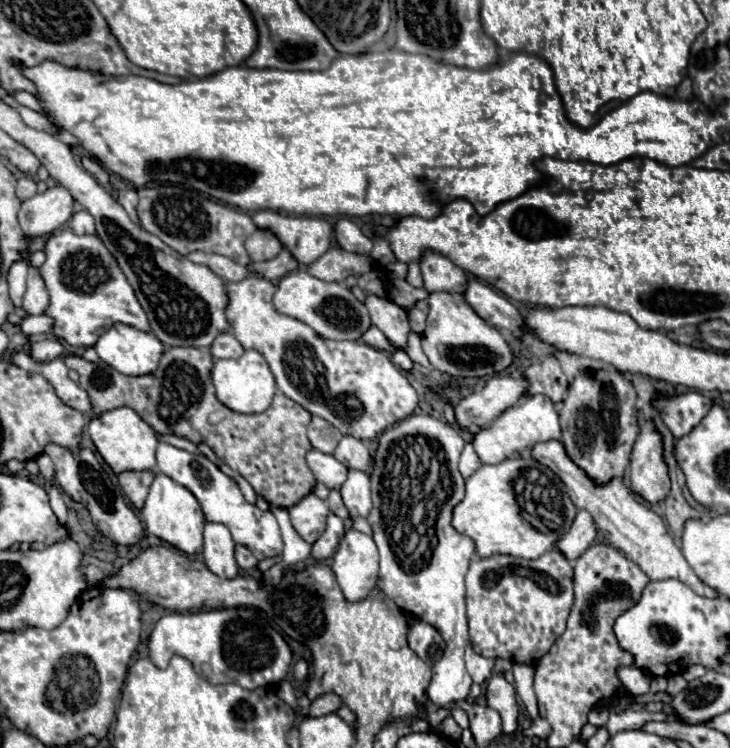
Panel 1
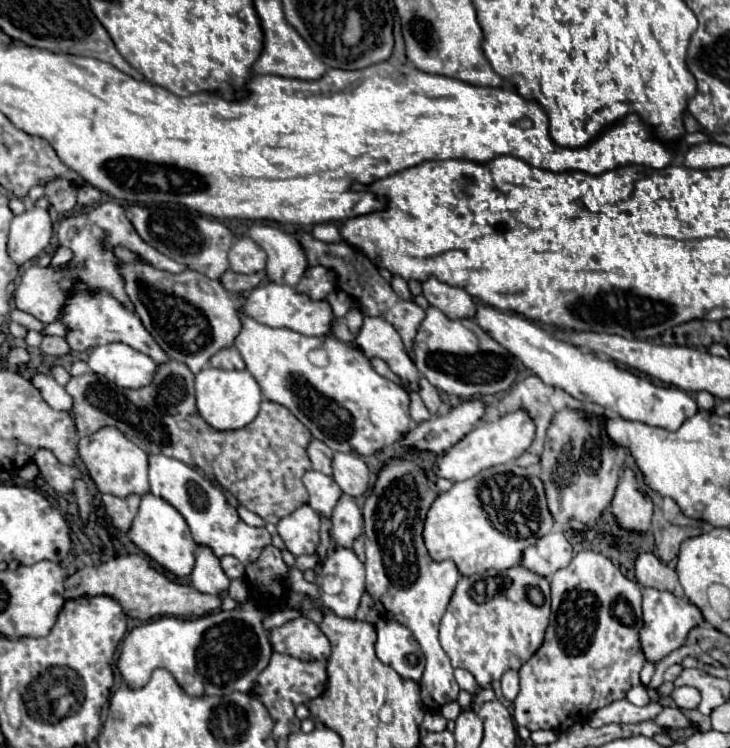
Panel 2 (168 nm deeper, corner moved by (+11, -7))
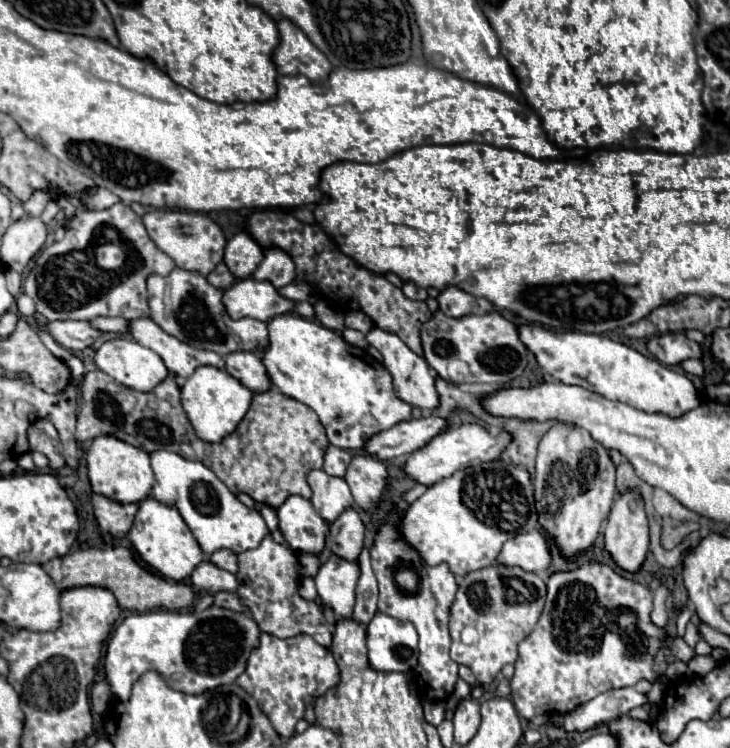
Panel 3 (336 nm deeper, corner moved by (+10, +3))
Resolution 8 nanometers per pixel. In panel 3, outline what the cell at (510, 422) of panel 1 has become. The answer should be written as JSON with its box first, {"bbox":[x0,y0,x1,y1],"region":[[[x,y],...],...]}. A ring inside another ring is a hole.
{"bbox":[404,424,510,486],"region":[[[462,424],[458,428],[450,428],[448,432],[434,436],[426,446],[422,446],[420,450],[408,454],[408,458],[404,460],[404,472],[414,482],[432,486],[438,480],[452,476],[456,470],[464,470],[468,466],[478,466],[482,462],[496,460],[502,454],[502,450],[508,446],[508,442],[510,442],[508,432],[500,432],[498,436],[490,436],[478,424]]]}

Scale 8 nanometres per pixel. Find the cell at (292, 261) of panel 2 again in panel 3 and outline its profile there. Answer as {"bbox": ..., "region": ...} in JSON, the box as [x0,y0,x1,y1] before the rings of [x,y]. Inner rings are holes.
{"bbox":[252,248,296,288],"region":[[[268,248],[262,264],[256,268],[252,278],[260,282],[270,282],[272,286],[282,288],[294,280],[294,272],[296,272],[294,262],[290,256],[286,256],[286,252],[278,248]]]}

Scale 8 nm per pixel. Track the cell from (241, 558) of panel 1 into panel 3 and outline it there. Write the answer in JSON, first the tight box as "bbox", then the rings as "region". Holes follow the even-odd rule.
{"bbox":[208,550,238,572],"region":[[[216,550],[214,554],[210,554],[208,558],[214,566],[222,568],[222,570],[228,570],[228,572],[236,572],[238,570],[238,562],[236,562],[236,554],[230,552],[230,550]]]}

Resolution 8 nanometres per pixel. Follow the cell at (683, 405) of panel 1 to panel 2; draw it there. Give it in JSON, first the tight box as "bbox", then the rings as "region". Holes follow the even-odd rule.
{"bbox":[473,304,699,430],"region":[[[477,304],[473,320],[505,350],[523,362],[533,374],[537,374],[545,384],[555,386],[571,394],[579,402],[597,404],[599,408],[619,414],[627,420],[643,422],[649,426],[659,426],[665,430],[679,430],[687,418],[691,418],[699,408],[693,396],[675,386],[655,386],[643,376],[637,376],[615,362],[581,350],[569,342],[557,340],[551,332],[541,330],[523,316],[501,312],[487,304]]]}

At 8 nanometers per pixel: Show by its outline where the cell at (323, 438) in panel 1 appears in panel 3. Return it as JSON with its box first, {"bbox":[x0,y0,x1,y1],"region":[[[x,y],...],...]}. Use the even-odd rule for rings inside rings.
{"bbox":[324,446,352,478],"region":[[[328,446],[326,456],[324,456],[324,472],[330,474],[330,476],[344,478],[350,460],[352,460],[352,456],[350,456],[346,450],[342,450],[342,448],[334,448],[334,446]]]}

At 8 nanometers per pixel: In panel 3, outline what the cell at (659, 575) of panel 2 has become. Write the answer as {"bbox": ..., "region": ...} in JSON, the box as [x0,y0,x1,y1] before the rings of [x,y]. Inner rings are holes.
{"bbox":[652,586,668,628],"region":[[[662,586],[662,590],[656,590],[654,592],[654,612],[652,612],[652,620],[654,620],[654,624],[658,624],[662,628],[668,622],[668,616],[666,616],[666,596],[668,596],[666,586]]]}

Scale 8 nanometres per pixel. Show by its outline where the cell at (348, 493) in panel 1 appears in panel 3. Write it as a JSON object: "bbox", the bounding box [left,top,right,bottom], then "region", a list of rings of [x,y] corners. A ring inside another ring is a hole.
{"bbox":[330,510,364,562],"region":[[[346,510],[338,520],[330,524],[330,536],[334,540],[332,552],[348,562],[358,562],[364,548],[364,524],[356,510]]]}

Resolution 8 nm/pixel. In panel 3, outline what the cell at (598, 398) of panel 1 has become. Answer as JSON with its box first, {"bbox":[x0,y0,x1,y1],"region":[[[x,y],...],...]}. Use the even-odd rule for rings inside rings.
{"bbox":[534,422,616,560],"region":[[[558,422],[542,438],[534,474],[538,524],[554,538],[564,560],[574,560],[596,542],[600,526],[608,518],[616,498],[614,474],[616,466],[612,464],[608,450],[592,440],[586,430]]]}

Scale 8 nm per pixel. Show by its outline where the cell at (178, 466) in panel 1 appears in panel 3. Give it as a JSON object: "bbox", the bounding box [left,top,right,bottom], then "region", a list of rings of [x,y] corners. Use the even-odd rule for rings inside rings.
{"bbox":[150,450,268,556],"region":[[[168,450],[152,452],[150,458],[156,474],[156,486],[152,488],[152,496],[160,504],[174,506],[180,512],[180,516],[188,524],[190,532],[194,534],[206,556],[210,556],[220,548],[228,548],[234,554],[240,554],[244,550],[256,548],[268,534],[268,526],[262,514],[256,508],[244,506],[236,498],[236,494],[232,494],[218,480],[218,476],[212,470],[208,470],[202,462],[186,460]]]}

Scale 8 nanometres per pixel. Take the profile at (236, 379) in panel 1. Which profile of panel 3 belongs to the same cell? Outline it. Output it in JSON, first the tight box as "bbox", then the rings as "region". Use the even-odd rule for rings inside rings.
{"bbox":[182,366,252,442],"region":[[[200,366],[182,386],[182,408],[192,424],[196,436],[204,442],[220,442],[228,434],[232,434],[238,422],[244,418],[252,402],[252,392],[244,388],[236,378],[232,378],[226,370],[214,366]]]}

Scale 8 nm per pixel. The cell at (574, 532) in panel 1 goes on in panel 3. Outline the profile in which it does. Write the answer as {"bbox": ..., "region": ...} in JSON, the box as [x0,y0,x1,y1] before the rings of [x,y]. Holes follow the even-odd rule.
{"bbox":[496,530,550,574],"region":[[[532,530],[528,534],[510,538],[502,546],[496,562],[504,568],[518,566],[526,572],[544,574],[550,564],[550,546],[546,534],[542,534],[540,530]]]}

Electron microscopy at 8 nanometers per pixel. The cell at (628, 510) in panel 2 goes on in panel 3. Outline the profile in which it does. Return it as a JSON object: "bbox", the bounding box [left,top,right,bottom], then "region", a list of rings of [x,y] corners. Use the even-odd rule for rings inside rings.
{"bbox":[604,494,648,572],"region":[[[620,494],[612,506],[612,512],[604,526],[604,550],[610,558],[626,572],[638,572],[648,552],[648,518],[644,512],[644,502],[634,494]]]}

